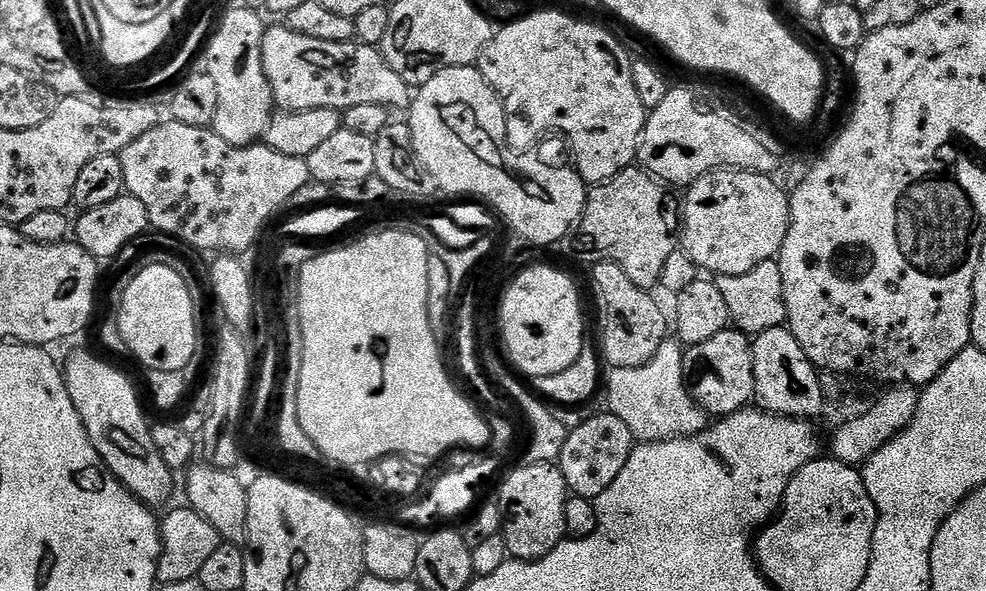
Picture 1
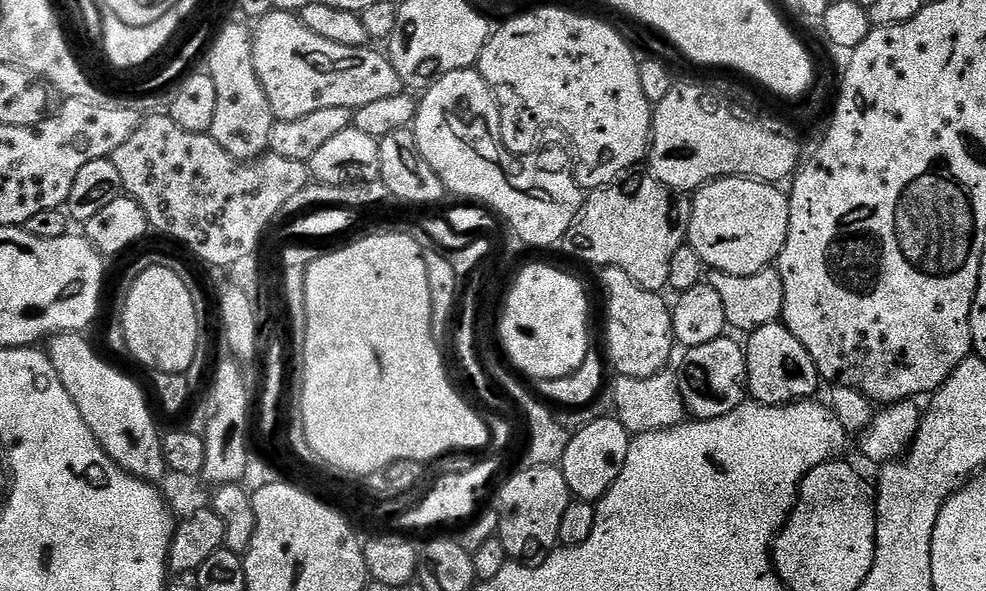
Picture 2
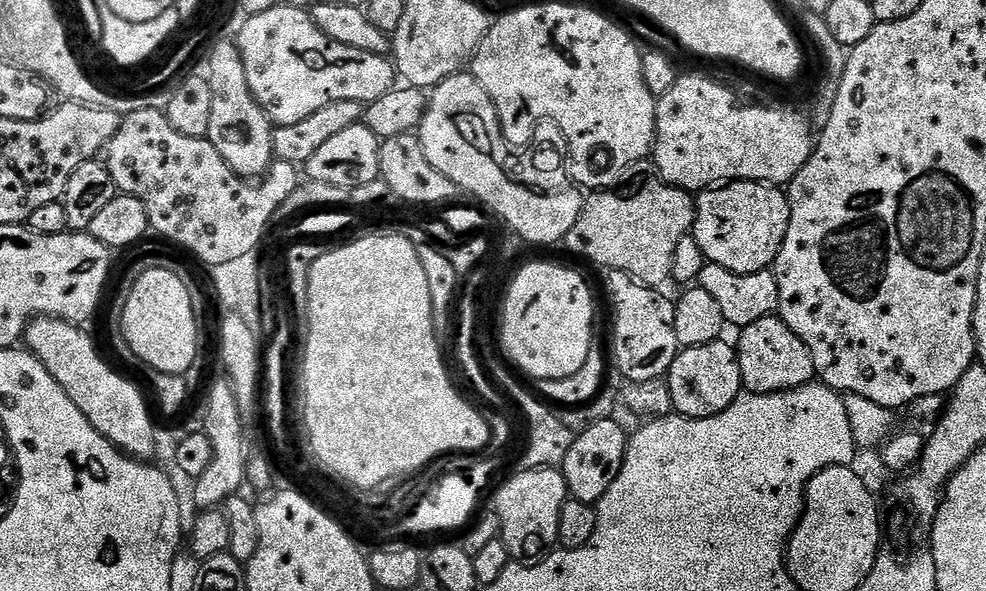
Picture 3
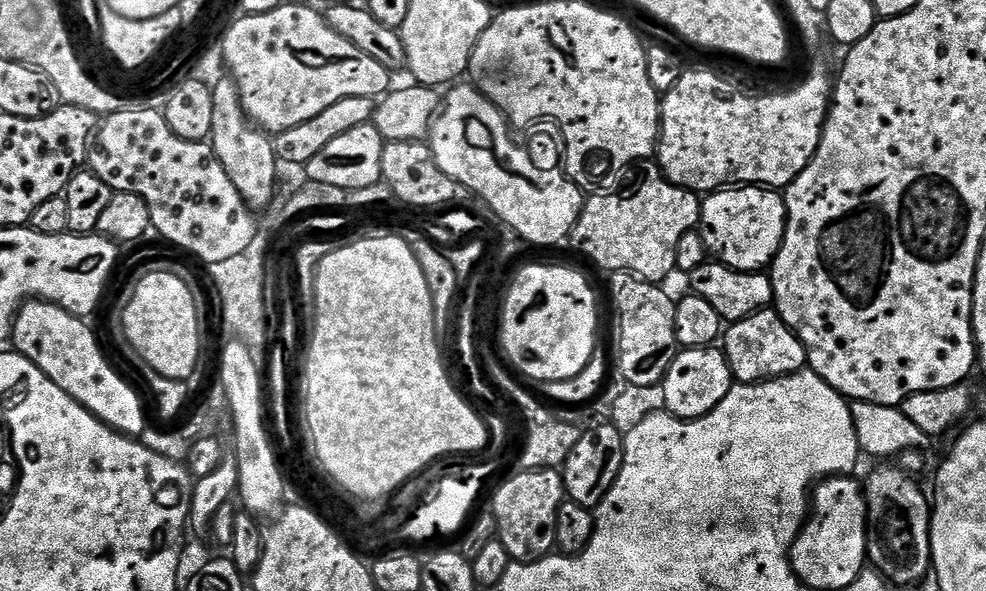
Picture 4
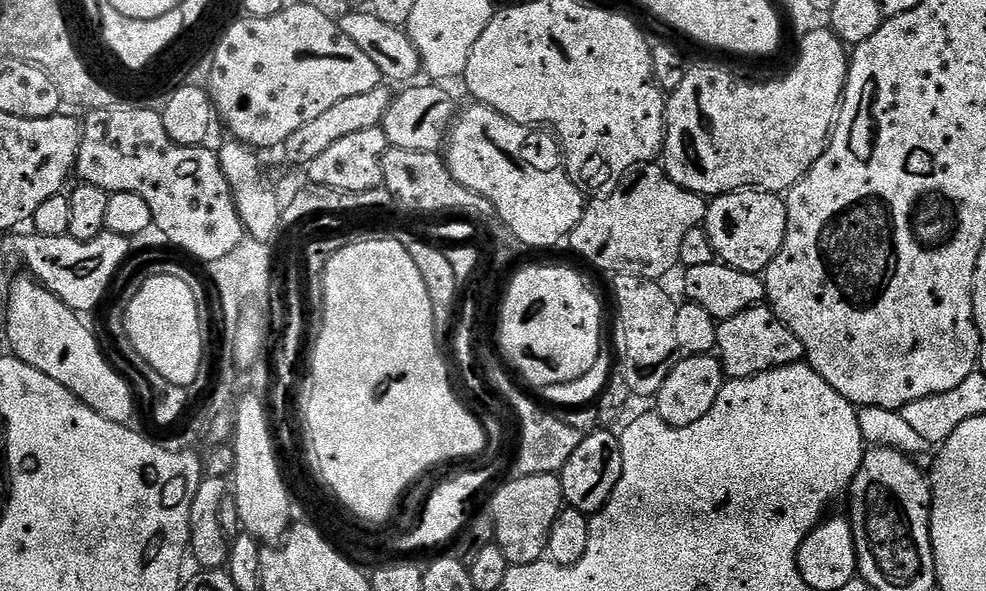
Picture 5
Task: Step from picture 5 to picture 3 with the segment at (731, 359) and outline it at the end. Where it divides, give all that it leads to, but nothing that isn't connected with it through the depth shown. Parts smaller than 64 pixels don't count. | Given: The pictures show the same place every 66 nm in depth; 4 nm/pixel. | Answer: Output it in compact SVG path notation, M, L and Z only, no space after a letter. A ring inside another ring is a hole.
M779 315L750 322L750 326L739 329L738 336L740 341L735 341L734 347L742 382L747 391L754 394L774 394L801 388L817 379L814 358L806 342L802 342L802 338L798 338L798 334L794 334L794 330L790 330L790 326L786 326Z

